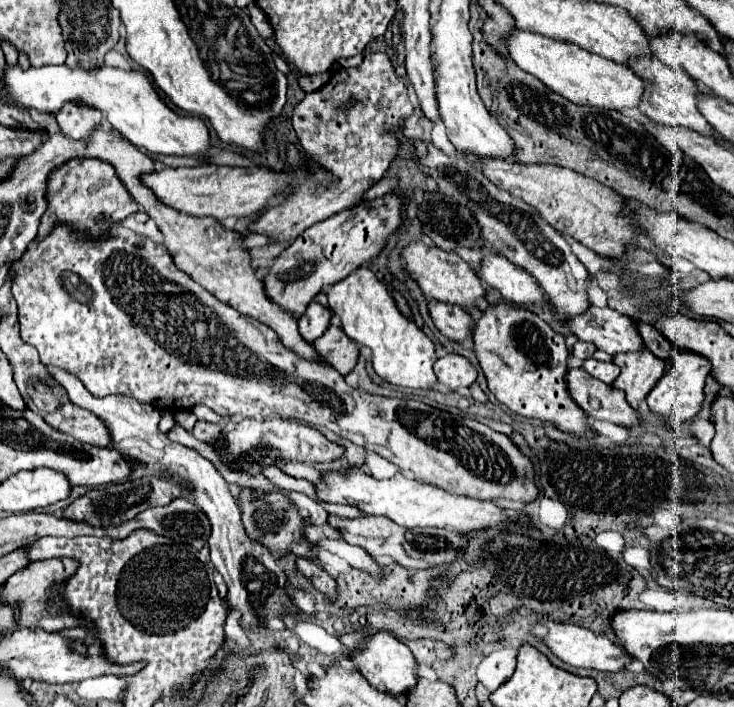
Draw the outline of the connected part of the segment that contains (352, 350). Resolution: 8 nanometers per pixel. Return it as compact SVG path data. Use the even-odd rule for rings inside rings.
M330 325L326 329L326 333L322 337L318 337L312 345L318 351L318 355L328 365L332 365L342 377L348 375L358 361L356 343L352 343L352 339L346 337L346 333L340 327Z

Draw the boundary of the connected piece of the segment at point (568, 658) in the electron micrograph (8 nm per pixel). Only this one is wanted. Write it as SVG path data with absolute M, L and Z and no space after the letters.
M540 621L548 629L546 637L542 637L542 643L564 663L574 665L574 667L588 667L588 669L598 669L598 671L622 671L626 661L632 661L632 657L618 647L614 641L610 641L606 635L596 635L590 629L572 625L572 623L560 623L560 621Z

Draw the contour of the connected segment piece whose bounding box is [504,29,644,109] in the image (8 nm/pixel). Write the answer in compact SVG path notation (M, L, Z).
M512 29L504 41L512 61L516 61L520 69L538 77L544 85L548 85L552 91L556 91L572 103L594 105L604 109L638 107L638 101L644 93L644 85L640 83L640 77L634 75L626 65L584 51L582 47L576 47L572 43L562 43L532 31Z

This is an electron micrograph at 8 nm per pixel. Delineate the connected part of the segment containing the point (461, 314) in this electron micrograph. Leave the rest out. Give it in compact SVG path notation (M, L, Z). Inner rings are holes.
M428 301L428 311L438 331L446 335L448 339L462 341L464 337L470 337L474 319L458 305L444 305L440 301Z

